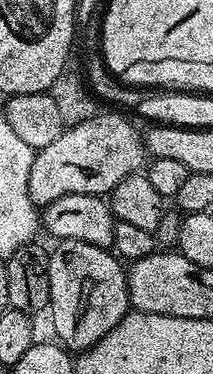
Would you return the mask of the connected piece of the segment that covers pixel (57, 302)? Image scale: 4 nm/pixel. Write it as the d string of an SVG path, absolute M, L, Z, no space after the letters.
M60 239L54 246L47 256L49 312L55 326L54 338L68 351L82 353L97 345L97 341L108 335L127 315L131 307L131 298L127 296L127 271L108 248L68 239Z

